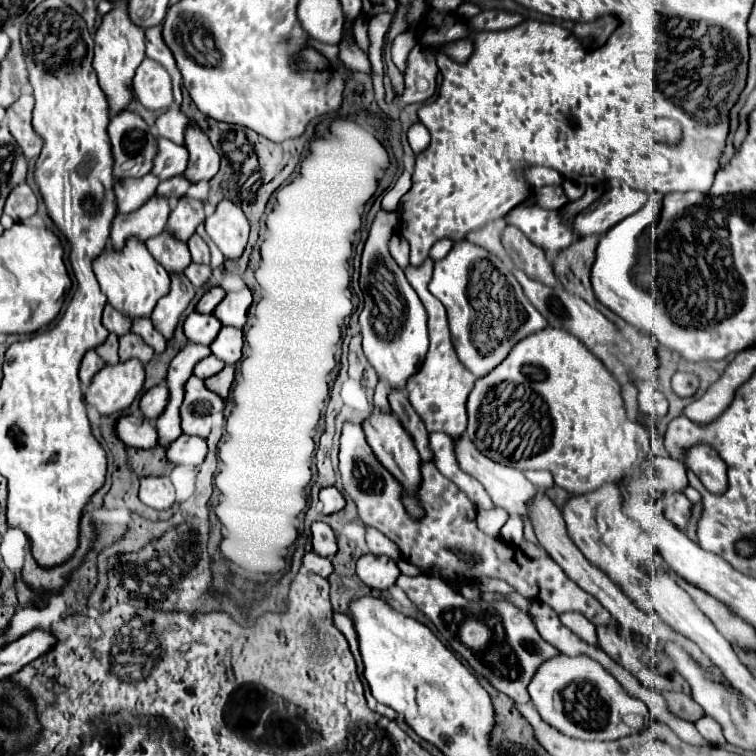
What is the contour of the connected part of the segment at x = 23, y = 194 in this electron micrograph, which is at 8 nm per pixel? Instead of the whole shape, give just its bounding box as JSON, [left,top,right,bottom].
[5,183,37,221]

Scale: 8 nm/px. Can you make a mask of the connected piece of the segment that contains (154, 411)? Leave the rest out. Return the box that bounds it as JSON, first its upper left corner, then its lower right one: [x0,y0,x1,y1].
[139,383,167,421]

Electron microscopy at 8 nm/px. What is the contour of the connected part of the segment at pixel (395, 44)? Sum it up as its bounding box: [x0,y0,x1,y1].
[392,28,416,74]

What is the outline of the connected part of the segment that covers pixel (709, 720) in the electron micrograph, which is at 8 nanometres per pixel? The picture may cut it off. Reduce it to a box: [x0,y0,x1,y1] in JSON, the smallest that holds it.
[695,715,725,745]

